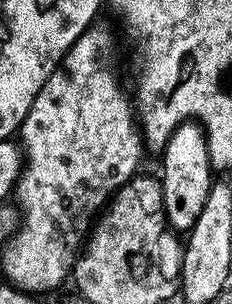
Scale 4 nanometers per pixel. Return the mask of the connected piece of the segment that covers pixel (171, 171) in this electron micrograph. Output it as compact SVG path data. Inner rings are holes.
M195 121L180 123L178 129L174 129L170 141L165 145L162 158L164 160L160 163L158 178L168 225L177 233L186 233L192 228L194 221L198 221L198 213L202 213L206 205L206 197L214 182L204 128Z

